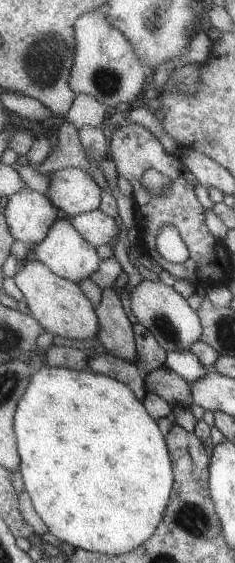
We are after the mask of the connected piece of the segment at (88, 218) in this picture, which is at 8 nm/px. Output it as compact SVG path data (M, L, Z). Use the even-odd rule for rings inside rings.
M95 210L70 218L76 231L96 248L116 241L120 227L116 220L107 217L102 211Z

